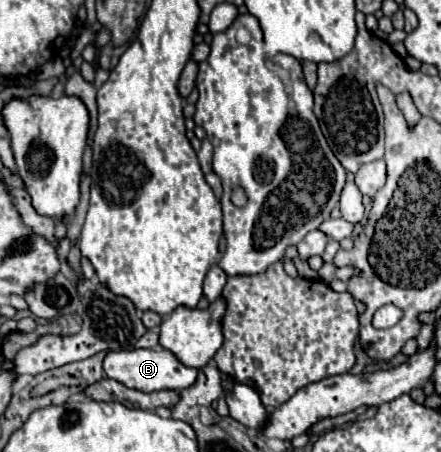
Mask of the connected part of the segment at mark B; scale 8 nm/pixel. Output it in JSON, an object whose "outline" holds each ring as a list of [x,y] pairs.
{"outline":[[[129,349],[129,351],[109,351],[103,359],[103,371],[109,379],[119,381],[121,385],[137,391],[161,391],[161,389],[171,389],[171,391],[181,391],[191,387],[197,379],[197,369],[185,367],[171,355],[167,349]]]}

